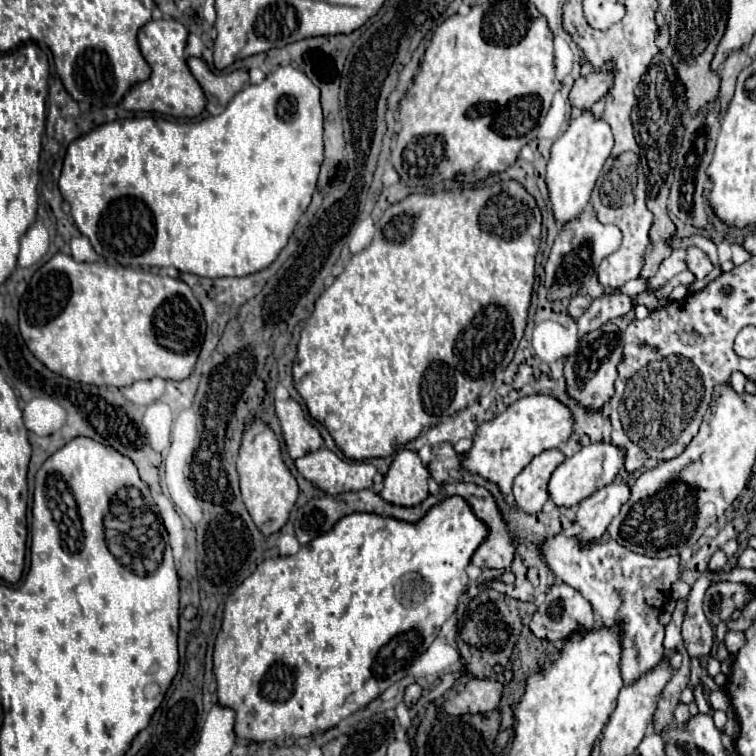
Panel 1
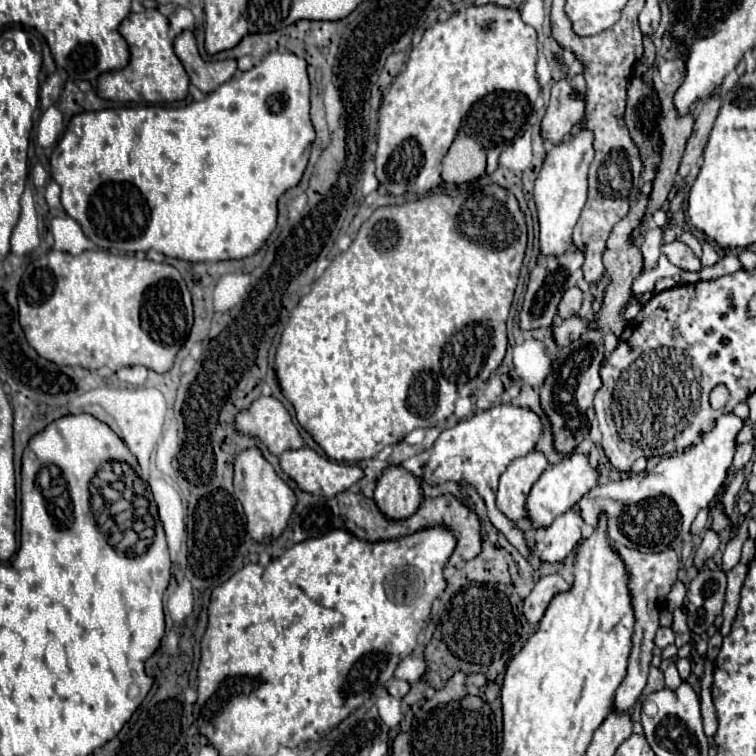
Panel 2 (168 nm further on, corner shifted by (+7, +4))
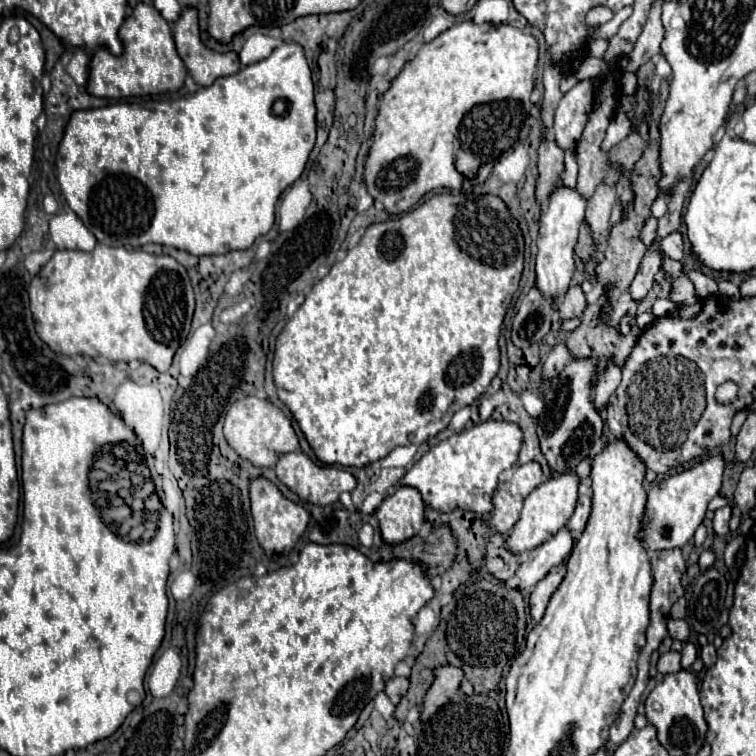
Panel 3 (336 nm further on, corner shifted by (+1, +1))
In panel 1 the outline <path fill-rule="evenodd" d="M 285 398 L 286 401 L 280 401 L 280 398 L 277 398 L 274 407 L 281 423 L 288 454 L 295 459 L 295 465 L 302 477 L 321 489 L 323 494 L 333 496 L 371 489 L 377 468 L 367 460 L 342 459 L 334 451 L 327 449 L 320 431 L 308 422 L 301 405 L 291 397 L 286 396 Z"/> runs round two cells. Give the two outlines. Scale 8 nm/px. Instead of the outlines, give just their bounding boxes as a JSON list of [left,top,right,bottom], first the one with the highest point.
[[274,397,325,460],[295,446,377,496]]

